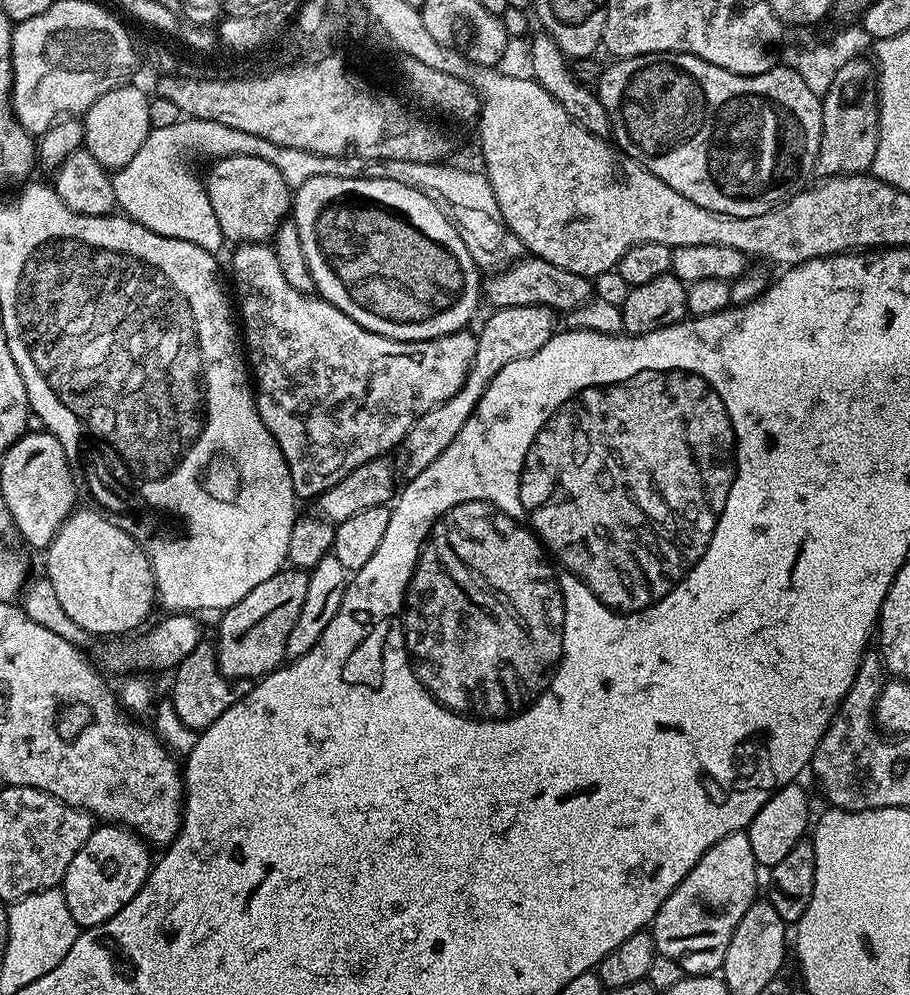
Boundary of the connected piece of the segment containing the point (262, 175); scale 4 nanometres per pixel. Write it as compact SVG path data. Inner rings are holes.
M221 156L213 164L216 165L206 175L206 187L225 241L233 245L271 241L281 220L289 215L294 195L280 171L270 162L253 156Z

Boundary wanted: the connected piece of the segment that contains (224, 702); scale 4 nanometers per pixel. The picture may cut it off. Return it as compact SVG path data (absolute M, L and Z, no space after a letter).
M208 642L200 643L188 657L182 658L173 676L176 677L172 680L170 699L174 704L174 710L186 727L195 730L210 727L231 704L241 699L250 687L249 681L233 682L222 675L216 661L216 649Z

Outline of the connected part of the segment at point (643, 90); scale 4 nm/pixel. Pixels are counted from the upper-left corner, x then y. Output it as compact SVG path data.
M655 52L645 56L626 56L611 61L613 64L603 69L598 81L598 95L602 106L606 106L608 123L614 143L621 152L637 160L650 174L662 178L666 186L678 190L686 198L690 198L698 206L718 214L730 214L738 218L754 218L758 214L766 214L771 208L785 204L794 194L803 192L813 179L816 171L816 159L822 142L822 100L806 86L801 74L787 66L777 66L762 74L743 76L730 70L722 70L722 66L714 66L694 54L681 52Z

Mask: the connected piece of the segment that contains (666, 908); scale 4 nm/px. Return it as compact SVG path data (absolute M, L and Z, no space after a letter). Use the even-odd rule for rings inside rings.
M747 831L735 832L710 846L706 854L682 878L679 886L662 902L655 920L650 925L656 940L657 953L674 958L689 976L716 974L723 969L730 938L742 922L742 914L758 899L758 865Z

